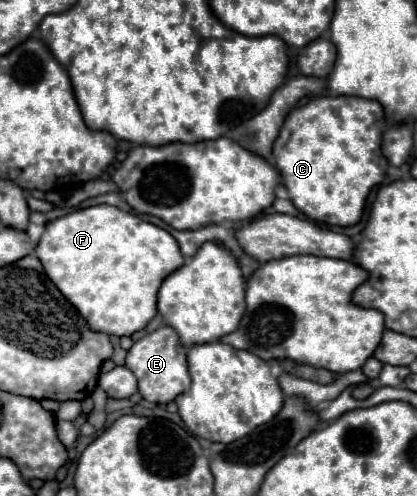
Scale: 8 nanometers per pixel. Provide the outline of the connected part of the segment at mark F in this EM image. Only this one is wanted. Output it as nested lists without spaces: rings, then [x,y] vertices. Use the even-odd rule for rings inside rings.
[[[95,205],[73,211],[47,223],[35,255],[39,257],[47,277],[63,293],[63,297],[79,311],[93,331],[115,337],[141,331],[157,315],[157,291],[167,275],[183,265],[183,255],[177,241],[161,227],[141,221],[137,215],[111,205]]]

